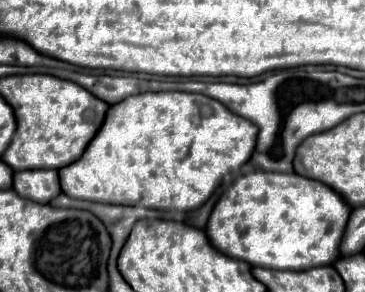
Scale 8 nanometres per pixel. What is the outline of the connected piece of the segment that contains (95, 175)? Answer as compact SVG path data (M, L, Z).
M140 93L110 107L104 127L84 155L60 169L66 195L100 203L124 203L162 211L196 211L220 187L222 179L238 171L256 151L256 125L234 115L220 101L202 93Z

